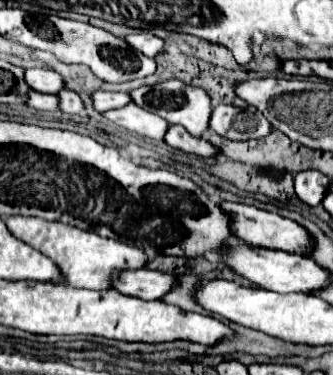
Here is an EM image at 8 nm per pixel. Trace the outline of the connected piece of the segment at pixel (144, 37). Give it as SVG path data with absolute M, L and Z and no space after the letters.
M135 33L135 35L129 35L129 37L125 37L125 41L133 47L133 49L137 49L137 51L141 51L141 53L145 53L147 57L155 57L157 53L161 53L163 51L163 39L159 39L159 37L155 37L155 35L151 35L151 33Z

